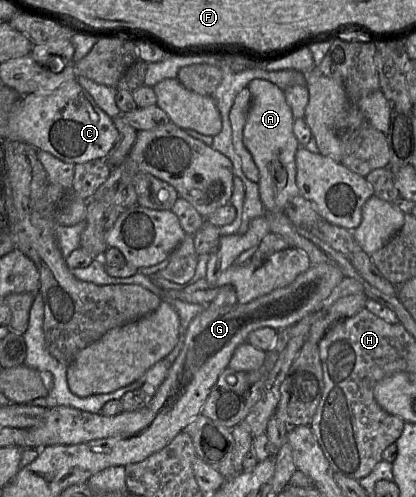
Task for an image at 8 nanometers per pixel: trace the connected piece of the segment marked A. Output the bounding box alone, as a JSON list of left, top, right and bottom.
[243,79,300,212]

